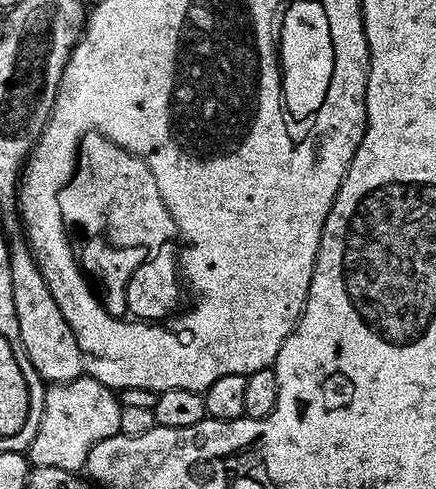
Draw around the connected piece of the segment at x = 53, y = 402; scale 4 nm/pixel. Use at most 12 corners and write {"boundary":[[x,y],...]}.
{"boundary":[[92,377],[47,385],[31,467],[81,471],[123,429]]}

